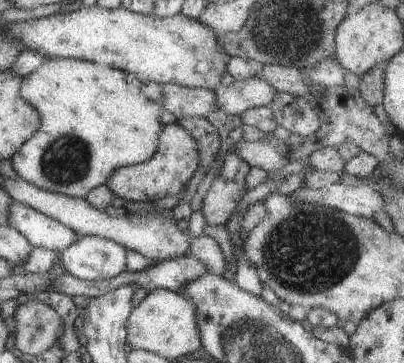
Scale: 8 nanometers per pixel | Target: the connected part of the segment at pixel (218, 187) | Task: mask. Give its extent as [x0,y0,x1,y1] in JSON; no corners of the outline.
[201,145,250,226]

